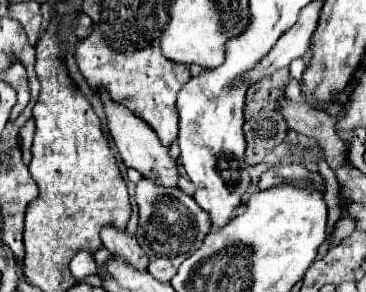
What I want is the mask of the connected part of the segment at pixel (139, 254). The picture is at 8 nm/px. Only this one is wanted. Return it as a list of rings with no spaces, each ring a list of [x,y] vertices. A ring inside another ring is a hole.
[[[105,225],[105,227],[101,229],[101,241],[103,241],[103,245],[105,245],[111,253],[123,257],[123,259],[125,259],[127,263],[131,263],[133,267],[137,267],[137,269],[147,269],[149,257],[145,255],[145,251],[141,249],[141,245],[137,243],[137,237],[135,237],[133,233],[121,231],[121,229],[117,229],[115,225]]]

